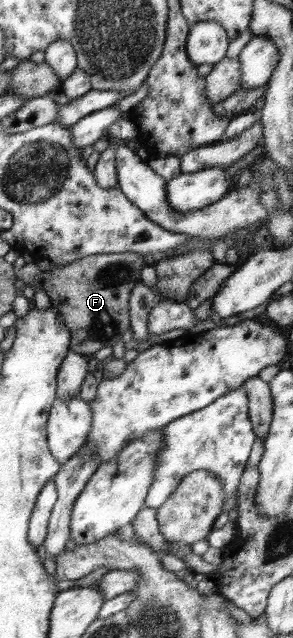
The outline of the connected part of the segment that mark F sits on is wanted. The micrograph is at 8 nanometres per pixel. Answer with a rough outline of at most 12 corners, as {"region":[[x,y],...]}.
{"region":[[136,252],[89,255],[19,283],[40,285],[86,356],[129,329]]}

